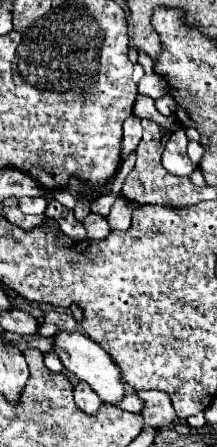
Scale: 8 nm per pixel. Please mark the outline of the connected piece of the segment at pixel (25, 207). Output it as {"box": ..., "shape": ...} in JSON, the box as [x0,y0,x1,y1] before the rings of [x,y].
{"box":[17,197,47,215],"shape":[[[17,197],[17,207],[23,213],[39,215],[39,213],[45,213],[47,201],[45,201],[45,197]]]}

